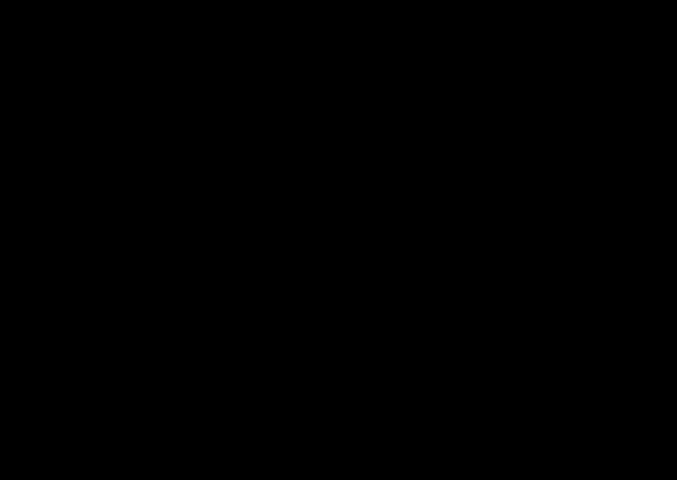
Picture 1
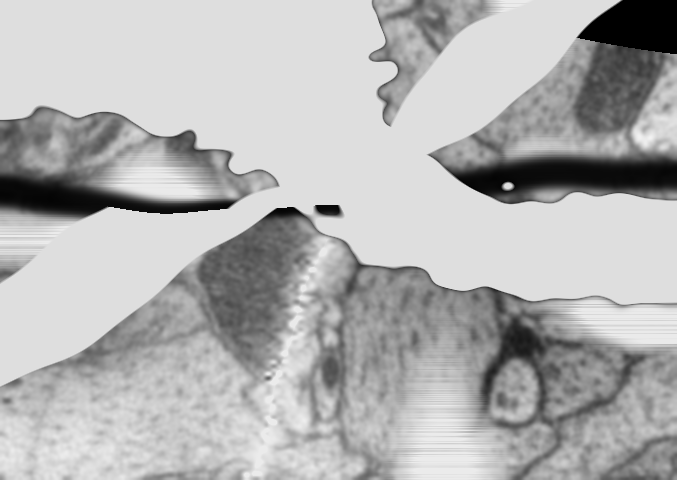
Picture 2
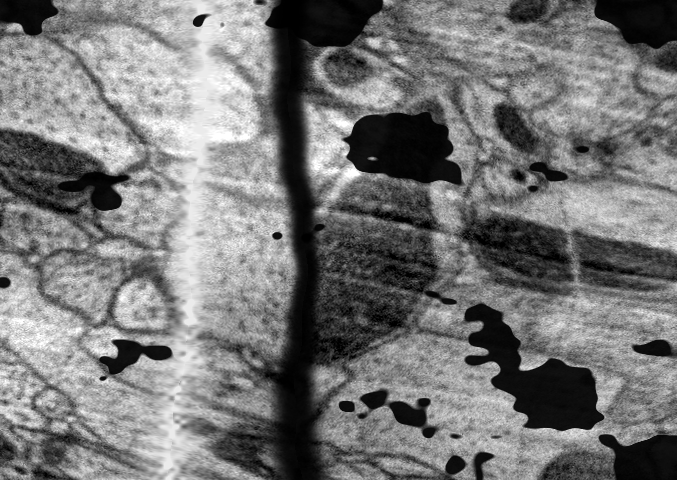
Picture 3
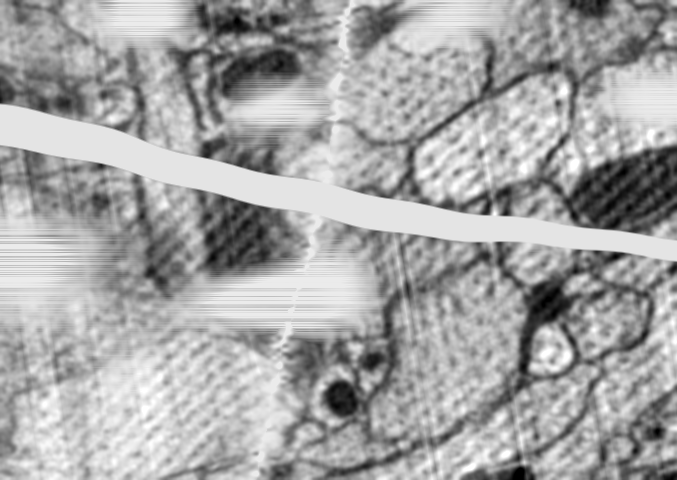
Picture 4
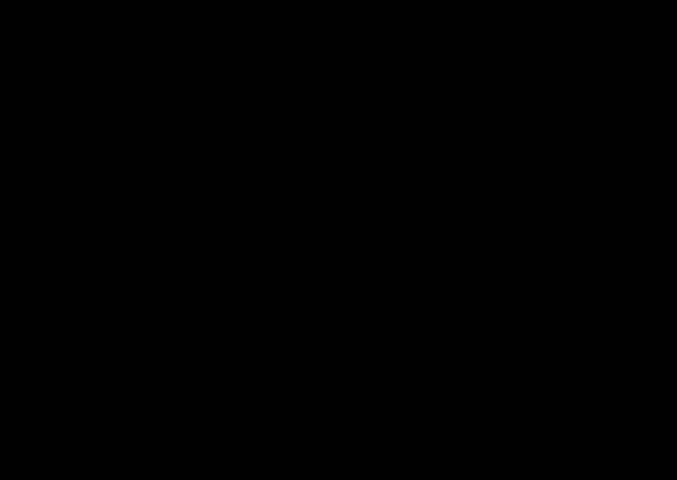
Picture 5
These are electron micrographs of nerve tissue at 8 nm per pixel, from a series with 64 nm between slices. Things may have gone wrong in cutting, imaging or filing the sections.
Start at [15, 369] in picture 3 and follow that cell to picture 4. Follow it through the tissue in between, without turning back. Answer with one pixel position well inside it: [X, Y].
[660, 441]

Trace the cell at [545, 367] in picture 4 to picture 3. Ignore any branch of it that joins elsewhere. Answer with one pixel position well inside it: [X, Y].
[139, 307]

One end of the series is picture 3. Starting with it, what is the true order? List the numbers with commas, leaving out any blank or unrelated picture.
3, 2, 4

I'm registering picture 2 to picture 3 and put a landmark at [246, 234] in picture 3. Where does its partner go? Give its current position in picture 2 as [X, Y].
[412, 290]

